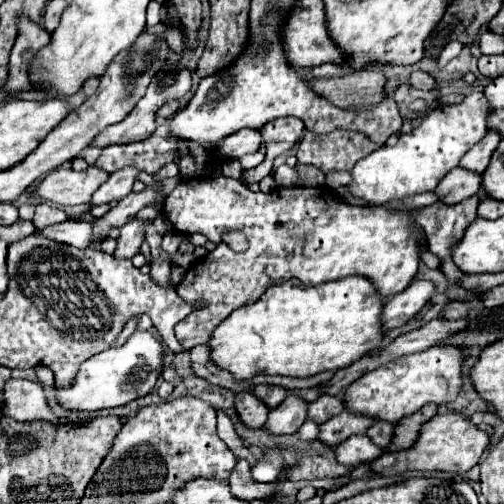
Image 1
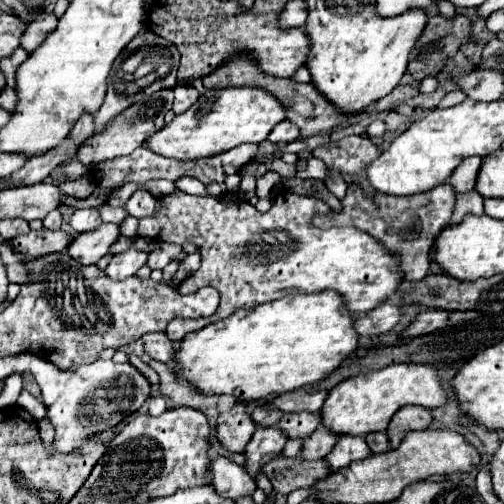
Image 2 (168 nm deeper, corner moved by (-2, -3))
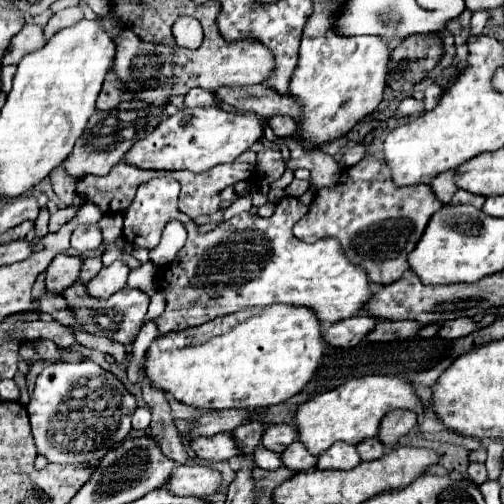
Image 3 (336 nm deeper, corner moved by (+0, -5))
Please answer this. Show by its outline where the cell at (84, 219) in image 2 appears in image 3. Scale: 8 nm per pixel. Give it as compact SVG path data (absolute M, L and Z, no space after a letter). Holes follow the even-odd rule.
M80 225L70 239L70 247L76 249L78 253L86 253L92 249L98 249L102 243L102 233L98 225Z

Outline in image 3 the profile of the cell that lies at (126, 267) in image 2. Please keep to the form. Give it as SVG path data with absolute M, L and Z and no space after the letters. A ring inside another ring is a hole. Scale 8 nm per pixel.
M114 261L110 267L104 267L94 279L86 283L86 293L96 299L108 299L126 285L128 273L130 269L122 261Z

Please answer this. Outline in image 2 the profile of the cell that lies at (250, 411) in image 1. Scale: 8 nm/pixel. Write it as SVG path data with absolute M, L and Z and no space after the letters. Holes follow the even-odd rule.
M238 401L230 411L218 417L218 439L230 451L244 451L248 441L252 439L254 429L256 423L246 411L246 403Z

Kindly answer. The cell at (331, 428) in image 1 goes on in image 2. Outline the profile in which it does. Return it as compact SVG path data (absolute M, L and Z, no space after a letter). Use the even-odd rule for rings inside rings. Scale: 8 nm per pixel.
M320 425L320 429L316 429L316 433L306 437L302 457L310 459L310 461L324 459L334 449L334 443L338 441L338 437L340 437L338 433L332 433L332 431L328 431L328 427Z

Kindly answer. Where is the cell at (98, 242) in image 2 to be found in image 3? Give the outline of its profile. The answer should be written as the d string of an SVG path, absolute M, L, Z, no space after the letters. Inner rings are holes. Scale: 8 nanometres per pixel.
M56 255L52 263L46 269L46 291L56 291L58 295L70 287L78 279L78 273L82 269L84 259L82 257L68 257L68 255Z

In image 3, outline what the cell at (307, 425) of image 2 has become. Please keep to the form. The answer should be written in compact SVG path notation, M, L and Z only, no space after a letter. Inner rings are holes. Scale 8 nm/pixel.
M268 425L262 435L262 445L270 451L282 453L296 439L298 439L298 431L294 425Z

